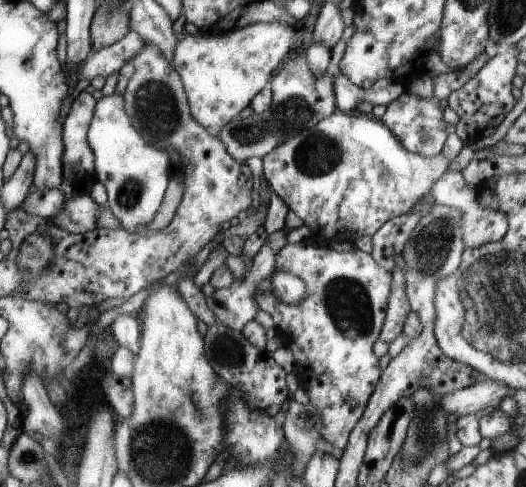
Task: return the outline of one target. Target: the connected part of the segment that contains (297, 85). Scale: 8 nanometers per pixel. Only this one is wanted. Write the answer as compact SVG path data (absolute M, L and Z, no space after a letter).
M302 52L295 58L289 57L287 62L280 66L278 74L270 82L273 92L270 108L245 119L232 119L223 127L218 138L239 163L246 163L252 156L263 158L291 136L314 128L320 120L329 117L338 109L334 92L335 72L329 69L324 71L324 74L315 75L309 69L306 55L306 52Z

